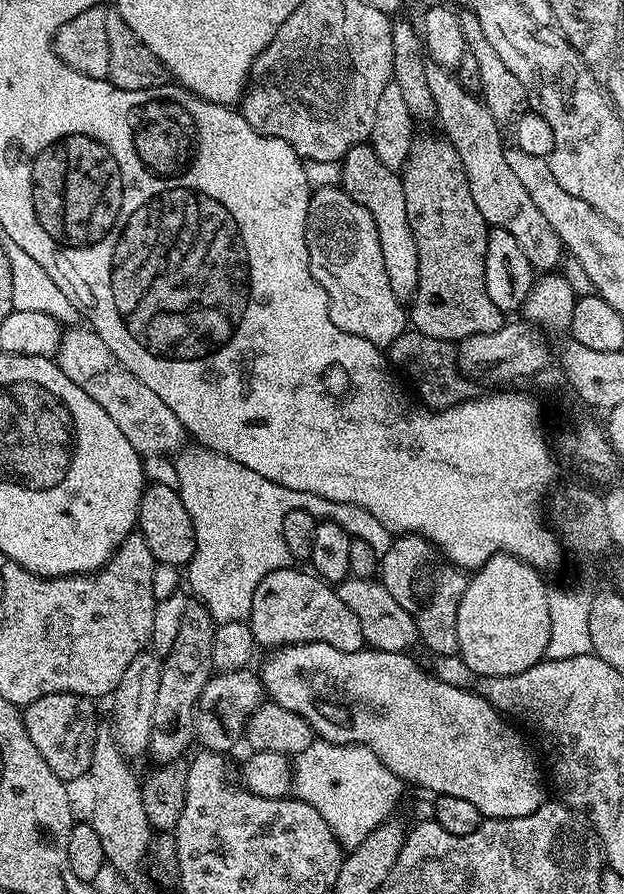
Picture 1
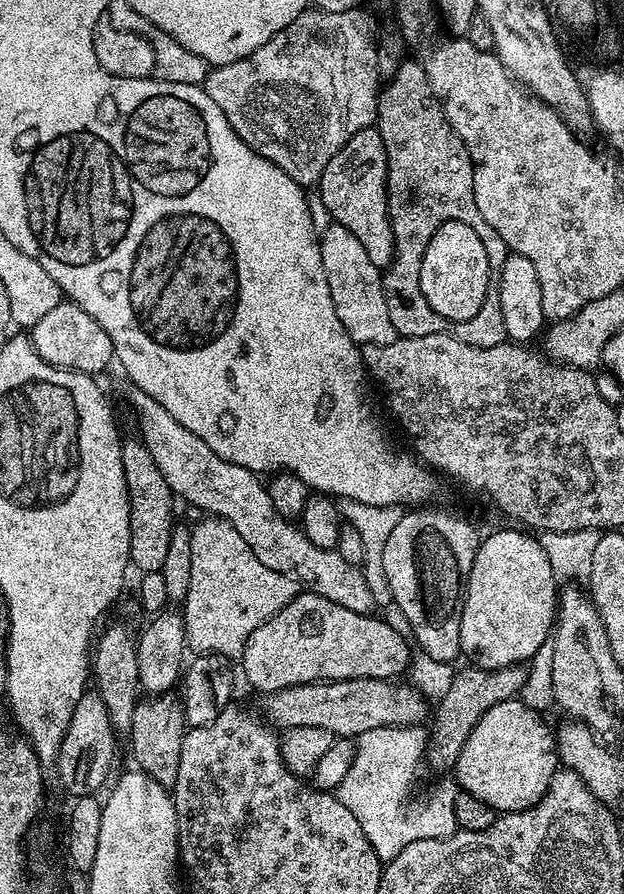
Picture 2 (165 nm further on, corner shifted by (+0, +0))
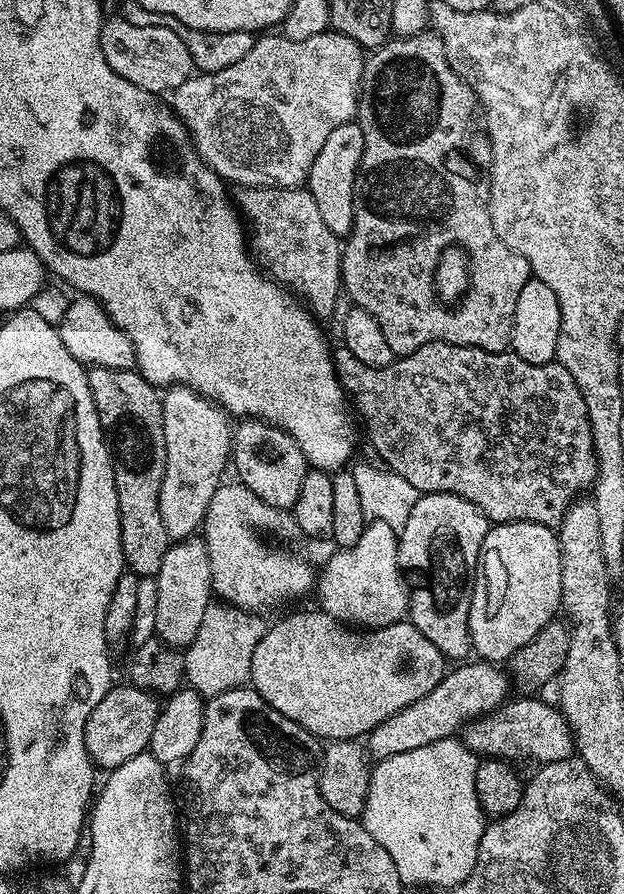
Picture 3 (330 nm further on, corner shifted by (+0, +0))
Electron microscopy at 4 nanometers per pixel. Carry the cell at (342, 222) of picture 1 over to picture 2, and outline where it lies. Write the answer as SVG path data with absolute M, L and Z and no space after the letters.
M335 222L319 237L319 242L330 298L334 298L334 310L338 310L338 322L342 322L346 334L350 334L350 338L360 346L389 344L397 340L394 322L390 322L390 310L386 310L381 269L370 262L362 242L358 242L346 226Z

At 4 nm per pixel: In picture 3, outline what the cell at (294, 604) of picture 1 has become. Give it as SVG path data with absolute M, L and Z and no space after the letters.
M319 610L292 612L273 628L271 625L258 646L254 646L250 684L266 703L278 710L278 714L286 714L286 718L298 722L298 726L305 728L311 736L324 742L356 740L367 737L374 726L386 722L386 718L398 714L398 710L430 694L446 674L444 664L446 660L440 655L438 646L410 622L357 630L342 626L341 621Z

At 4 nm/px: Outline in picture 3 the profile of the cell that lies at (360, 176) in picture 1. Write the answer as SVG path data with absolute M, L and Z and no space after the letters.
M359 123L343 124L326 138L322 150L318 150L318 158L314 158L314 166L310 166L306 185L308 193L318 205L326 226L330 226L332 233L341 238L347 237L354 222L354 182L362 162L363 149L364 139Z

